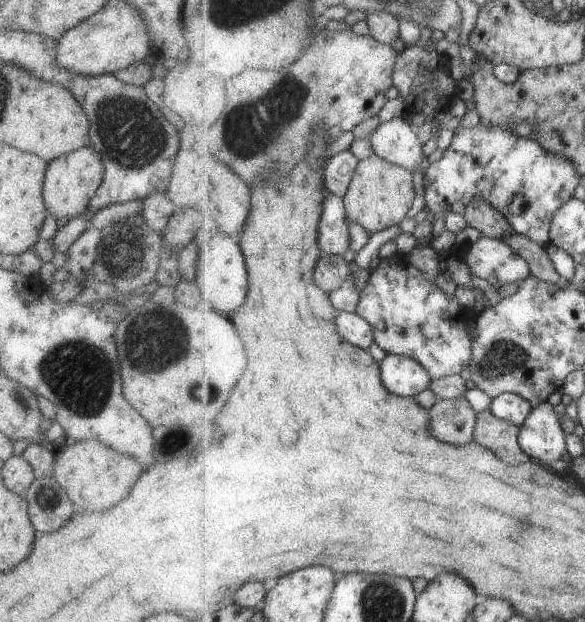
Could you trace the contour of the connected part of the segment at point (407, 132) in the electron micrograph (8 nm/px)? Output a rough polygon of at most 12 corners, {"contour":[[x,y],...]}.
{"contour":[[401,117],[369,136],[384,160],[414,169],[426,161],[416,131]]}

